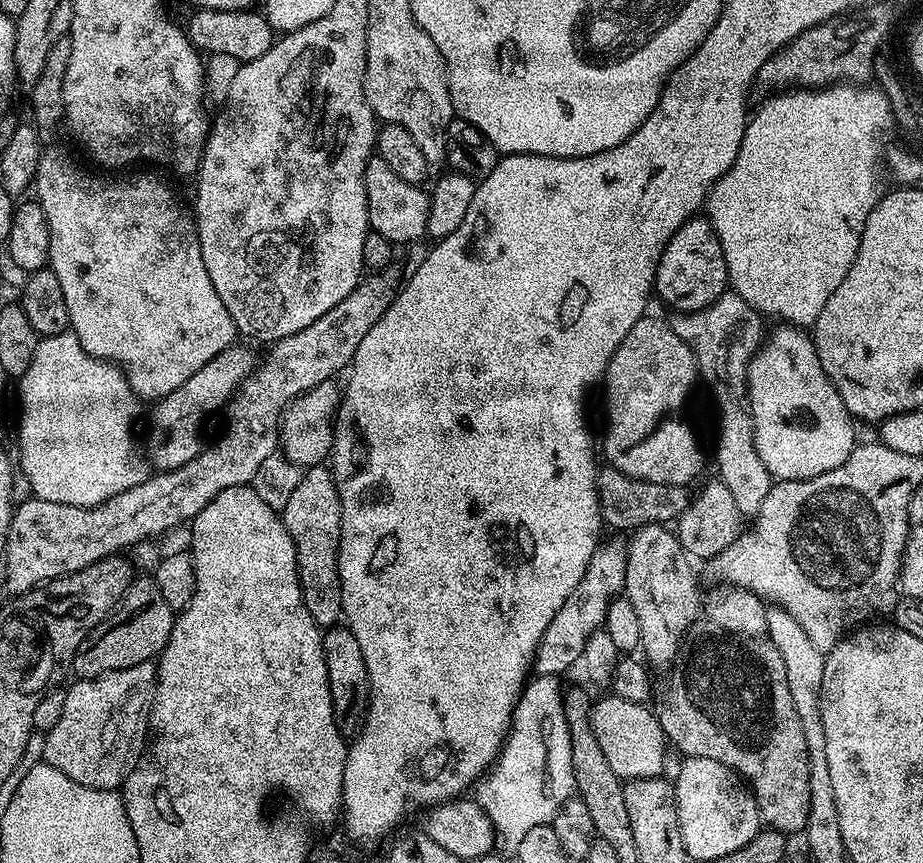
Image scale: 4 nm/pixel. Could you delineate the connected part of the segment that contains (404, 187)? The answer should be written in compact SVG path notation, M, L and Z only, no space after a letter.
M373 155L366 166L364 185L368 203L368 226L371 231L382 234L382 237L395 246L425 239L431 202L429 193L421 185L398 178L398 174L394 174L394 170L390 170L390 166L386 166L386 162L382 162L382 158L377 155Z

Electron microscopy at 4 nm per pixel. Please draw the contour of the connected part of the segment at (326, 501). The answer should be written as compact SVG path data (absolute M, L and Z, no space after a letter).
M317 466L305 471L302 482L298 482L294 494L290 494L290 502L286 502L286 506L282 510L282 519L294 542L296 569L300 575L300 589L304 595L306 610L310 610L310 618L314 618L314 622L324 630L339 625L344 610L340 575L338 574L338 546L342 534L342 502L338 498L338 486L332 477L331 467Z

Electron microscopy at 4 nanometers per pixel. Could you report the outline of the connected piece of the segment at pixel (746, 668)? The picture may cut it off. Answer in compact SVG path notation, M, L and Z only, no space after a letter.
M752 638L745 644L748 645L741 652L732 653L728 653L728 648L724 644L708 644L693 658L688 673L674 673L668 680L668 689L664 692L664 705L658 708L660 725L664 728L665 737L673 745L676 743L684 751L685 757L714 758L714 762L722 762L726 767L732 769L737 776L743 778L752 795L756 797L756 807L760 810L761 821L769 829L776 829L783 834L803 833L807 829L808 815L810 814L810 758L806 748L806 734L802 734L802 722L798 722L798 710L794 710L794 698L790 698L790 686L786 682L786 666L782 662L778 650L773 648L771 643Z

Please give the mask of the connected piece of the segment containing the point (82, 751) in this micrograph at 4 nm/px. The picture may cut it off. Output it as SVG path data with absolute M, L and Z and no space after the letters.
M149 662L138 666L126 666L122 670L107 672L101 676L90 676L75 681L77 684L66 691L66 706L62 718L47 729L44 736L43 763L54 766L74 782L84 788L106 788L116 790L129 771L128 755L132 752L132 735L136 732L136 723L145 719L156 686L156 664Z

